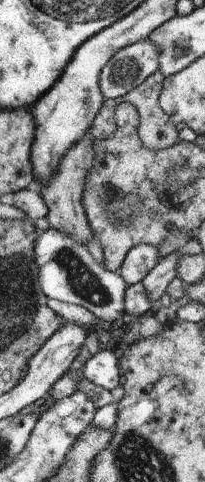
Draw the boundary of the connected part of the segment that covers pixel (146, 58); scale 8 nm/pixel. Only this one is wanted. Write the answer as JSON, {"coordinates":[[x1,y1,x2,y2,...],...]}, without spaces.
{"coordinates":[[146,38,110,57,100,73,100,91,105,99,116,99,136,89,158,69,158,50]]}

